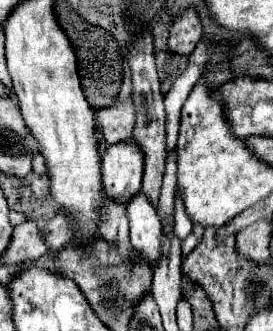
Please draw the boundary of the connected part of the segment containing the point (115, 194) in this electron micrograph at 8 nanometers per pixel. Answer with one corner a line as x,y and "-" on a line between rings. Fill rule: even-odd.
120,142
110,146
102,156
102,182
110,200
128,204
132,196
142,192
144,154
136,142

